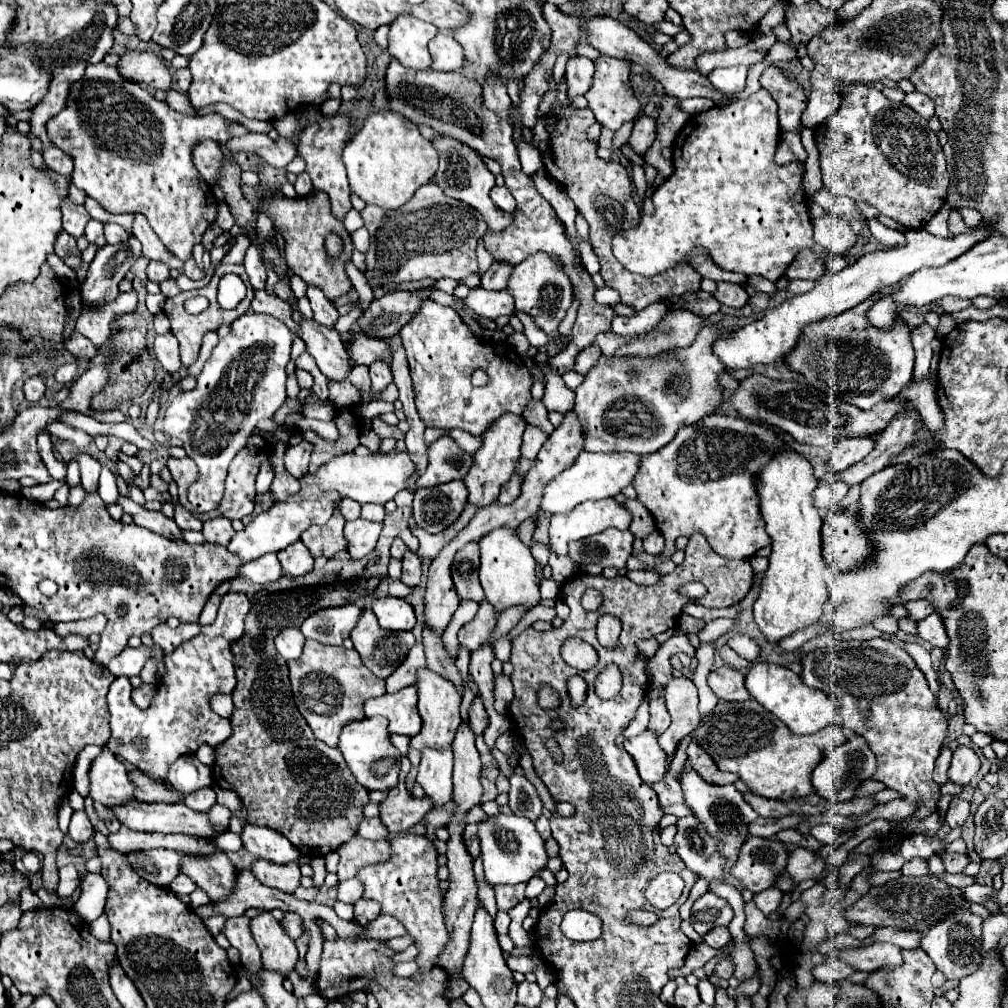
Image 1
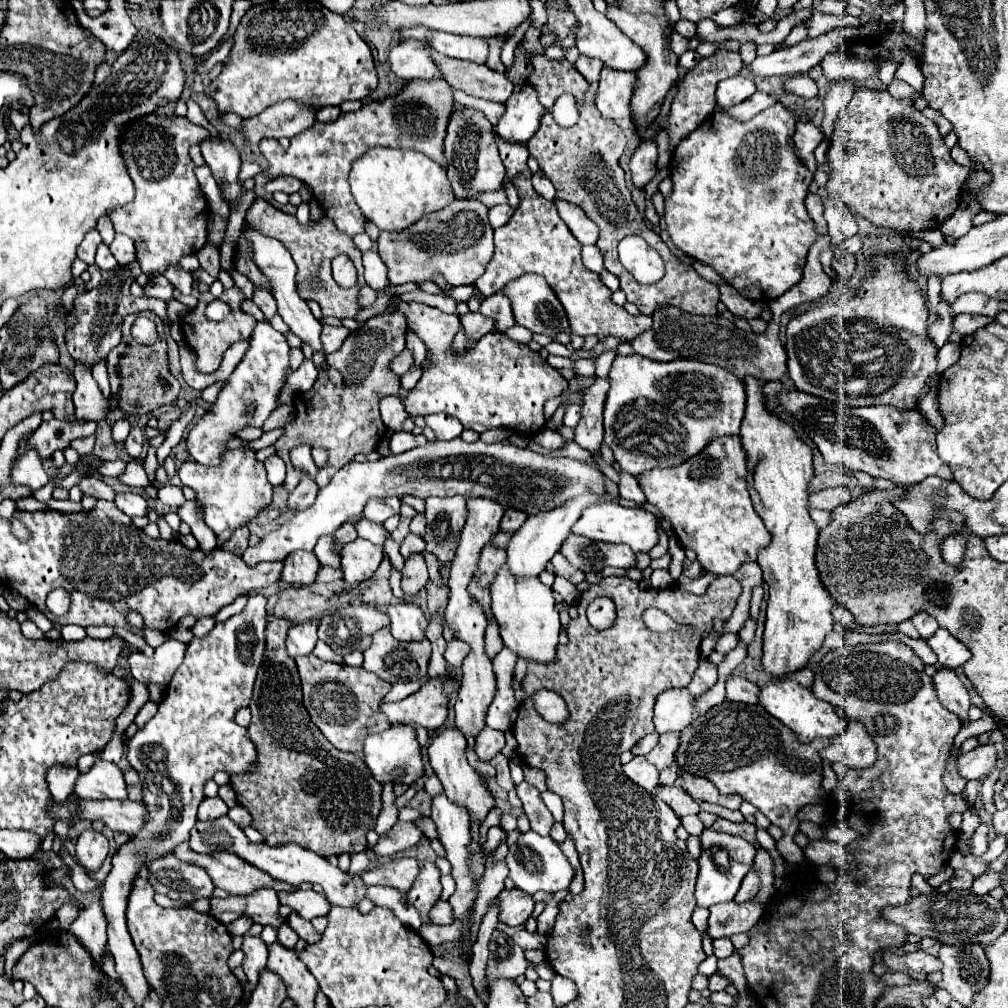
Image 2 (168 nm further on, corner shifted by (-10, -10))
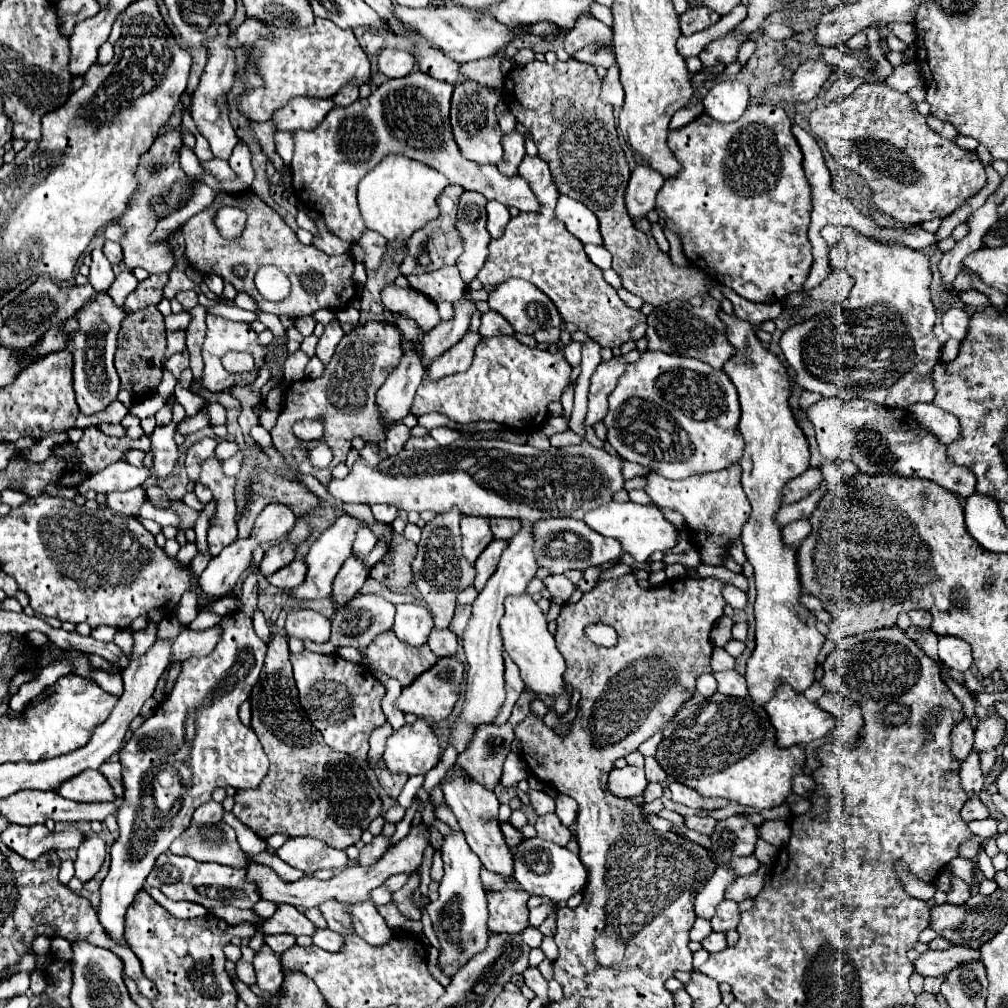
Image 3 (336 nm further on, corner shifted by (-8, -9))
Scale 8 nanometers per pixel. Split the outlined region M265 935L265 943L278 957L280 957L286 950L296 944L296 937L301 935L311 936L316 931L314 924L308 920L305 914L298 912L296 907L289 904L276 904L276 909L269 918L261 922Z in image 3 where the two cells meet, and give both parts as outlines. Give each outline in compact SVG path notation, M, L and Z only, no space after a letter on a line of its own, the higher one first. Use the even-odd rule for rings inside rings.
M285 903L276 904L273 915L262 921L261 926L266 935L287 933L299 937L301 935L311 936L316 931L316 927L305 914Z
M277 934L277 935L265 935L265 943L278 957L280 957L286 950L289 950L291 946L296 944L296 937L292 934Z

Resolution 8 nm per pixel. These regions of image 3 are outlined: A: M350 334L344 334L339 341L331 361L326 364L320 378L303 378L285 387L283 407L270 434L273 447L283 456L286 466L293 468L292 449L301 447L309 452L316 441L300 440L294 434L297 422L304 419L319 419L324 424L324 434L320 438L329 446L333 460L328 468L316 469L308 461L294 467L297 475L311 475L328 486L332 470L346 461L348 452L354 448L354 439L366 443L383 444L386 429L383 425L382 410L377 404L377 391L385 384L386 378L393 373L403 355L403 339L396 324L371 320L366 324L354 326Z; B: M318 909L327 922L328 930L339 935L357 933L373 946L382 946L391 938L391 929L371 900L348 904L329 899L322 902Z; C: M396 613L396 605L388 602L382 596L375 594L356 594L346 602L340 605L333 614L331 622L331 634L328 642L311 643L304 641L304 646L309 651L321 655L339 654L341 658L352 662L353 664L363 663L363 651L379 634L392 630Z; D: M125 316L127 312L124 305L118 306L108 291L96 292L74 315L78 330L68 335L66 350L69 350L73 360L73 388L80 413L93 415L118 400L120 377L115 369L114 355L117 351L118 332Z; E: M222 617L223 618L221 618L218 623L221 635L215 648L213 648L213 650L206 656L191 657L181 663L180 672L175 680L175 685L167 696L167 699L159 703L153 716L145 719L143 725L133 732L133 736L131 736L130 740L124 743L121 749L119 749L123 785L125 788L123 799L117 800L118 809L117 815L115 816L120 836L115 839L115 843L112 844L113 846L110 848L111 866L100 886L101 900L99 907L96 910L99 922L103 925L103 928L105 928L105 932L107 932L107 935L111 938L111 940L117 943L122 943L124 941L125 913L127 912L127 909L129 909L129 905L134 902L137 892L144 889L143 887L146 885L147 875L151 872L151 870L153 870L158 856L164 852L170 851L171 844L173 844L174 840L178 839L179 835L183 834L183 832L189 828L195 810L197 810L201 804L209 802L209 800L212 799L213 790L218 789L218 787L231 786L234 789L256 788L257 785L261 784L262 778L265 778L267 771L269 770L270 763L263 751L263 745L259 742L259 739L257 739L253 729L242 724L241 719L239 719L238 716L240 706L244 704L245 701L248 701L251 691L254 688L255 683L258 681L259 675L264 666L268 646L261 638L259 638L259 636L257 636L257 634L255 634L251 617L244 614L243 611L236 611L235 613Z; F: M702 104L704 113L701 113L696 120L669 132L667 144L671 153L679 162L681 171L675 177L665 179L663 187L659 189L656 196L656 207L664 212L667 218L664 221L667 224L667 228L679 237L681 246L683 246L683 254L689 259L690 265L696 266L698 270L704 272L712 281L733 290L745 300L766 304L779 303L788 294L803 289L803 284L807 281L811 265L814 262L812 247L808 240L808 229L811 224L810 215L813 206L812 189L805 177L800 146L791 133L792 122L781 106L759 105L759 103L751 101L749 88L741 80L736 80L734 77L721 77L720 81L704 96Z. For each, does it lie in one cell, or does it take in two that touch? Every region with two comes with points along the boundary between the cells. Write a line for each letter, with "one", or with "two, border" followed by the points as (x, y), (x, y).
A: one
B: two, border (349, 904), (347, 906), (347, 913), (351, 919), (354, 932)
C: two, border (337, 652), (341, 646), (355, 647), (362, 652)
D: one
E: one
F: two, border (752, 101), (735, 121), (721, 122), (703, 113)

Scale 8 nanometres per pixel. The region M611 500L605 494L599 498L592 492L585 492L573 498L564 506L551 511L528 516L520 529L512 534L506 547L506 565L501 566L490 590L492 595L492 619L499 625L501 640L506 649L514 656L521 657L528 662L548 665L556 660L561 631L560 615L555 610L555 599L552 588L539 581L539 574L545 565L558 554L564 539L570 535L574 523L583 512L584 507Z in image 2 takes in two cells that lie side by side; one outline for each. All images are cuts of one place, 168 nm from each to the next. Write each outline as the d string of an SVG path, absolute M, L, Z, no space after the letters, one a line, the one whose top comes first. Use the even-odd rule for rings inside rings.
M585 492L582 495L578 495L578 498L571 499L564 506L543 512L543 514L528 516L525 523L508 540L506 547L506 565L508 566L510 575L515 576L516 579L539 578L539 574L542 574L542 571L546 569L545 565L551 561L551 558L555 554L558 554L559 547L561 547L564 539L570 535L574 523L576 523L581 512L583 512L583 508L609 500L611 498L608 494L599 498L592 492Z
M507 565L501 566L491 587L492 619L499 625L501 640L514 656L528 662L548 665L556 660L561 631L560 615L555 610L552 588L537 577L516 579L510 575Z

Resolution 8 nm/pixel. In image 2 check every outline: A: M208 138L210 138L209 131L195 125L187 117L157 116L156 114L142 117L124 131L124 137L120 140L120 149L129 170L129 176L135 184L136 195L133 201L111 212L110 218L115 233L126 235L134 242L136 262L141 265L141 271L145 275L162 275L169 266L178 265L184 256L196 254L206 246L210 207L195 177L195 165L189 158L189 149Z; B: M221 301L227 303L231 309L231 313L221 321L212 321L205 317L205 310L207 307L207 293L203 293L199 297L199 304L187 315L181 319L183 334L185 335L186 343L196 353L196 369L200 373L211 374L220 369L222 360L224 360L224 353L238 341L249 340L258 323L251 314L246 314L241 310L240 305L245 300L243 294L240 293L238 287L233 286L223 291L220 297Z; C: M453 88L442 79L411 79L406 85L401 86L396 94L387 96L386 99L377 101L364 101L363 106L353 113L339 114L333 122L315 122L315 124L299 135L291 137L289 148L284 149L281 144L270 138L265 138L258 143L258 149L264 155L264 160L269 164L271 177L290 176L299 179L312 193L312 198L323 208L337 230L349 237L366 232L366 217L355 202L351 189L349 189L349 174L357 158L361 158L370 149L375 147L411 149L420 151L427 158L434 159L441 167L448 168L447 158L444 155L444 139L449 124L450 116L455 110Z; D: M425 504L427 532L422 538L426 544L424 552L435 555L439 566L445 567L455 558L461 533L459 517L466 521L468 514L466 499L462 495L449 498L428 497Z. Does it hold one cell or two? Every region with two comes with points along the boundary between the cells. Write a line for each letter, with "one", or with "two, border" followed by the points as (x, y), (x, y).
A: one
B: one
C: one
D: one

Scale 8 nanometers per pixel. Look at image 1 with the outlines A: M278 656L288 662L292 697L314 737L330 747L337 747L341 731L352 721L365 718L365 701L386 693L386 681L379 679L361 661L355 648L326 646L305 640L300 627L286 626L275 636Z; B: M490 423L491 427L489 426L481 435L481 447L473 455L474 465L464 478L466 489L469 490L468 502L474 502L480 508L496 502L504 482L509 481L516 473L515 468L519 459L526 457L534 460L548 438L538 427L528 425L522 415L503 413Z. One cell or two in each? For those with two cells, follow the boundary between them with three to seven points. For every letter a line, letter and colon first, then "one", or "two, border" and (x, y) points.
A: two, border (306, 640), (302, 646), (301, 654), (296, 659), (287, 661)
B: two, border (527, 424), (521, 435), (519, 448), (521, 456)

